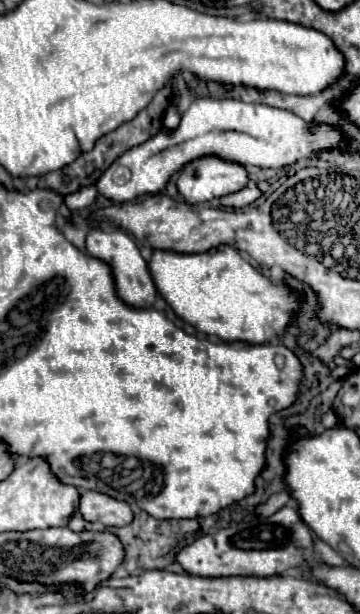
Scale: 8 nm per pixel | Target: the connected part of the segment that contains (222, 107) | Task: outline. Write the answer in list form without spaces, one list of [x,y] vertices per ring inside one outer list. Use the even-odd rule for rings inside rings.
[[[194,98],[174,130],[160,130],[144,144],[130,148],[124,156],[120,156],[120,160],[116,160],[116,164],[108,168],[108,172],[104,172],[104,176],[96,182],[96,188],[112,202],[130,202],[140,194],[160,194],[166,188],[170,176],[196,158],[216,156],[242,166],[282,168],[302,158],[308,160],[314,152],[324,148],[344,148],[344,136],[340,136],[336,128],[304,122],[296,114],[282,108],[248,104],[232,98]],[[118,166],[128,168],[132,174],[122,186],[114,184],[112,180],[112,174]]]

